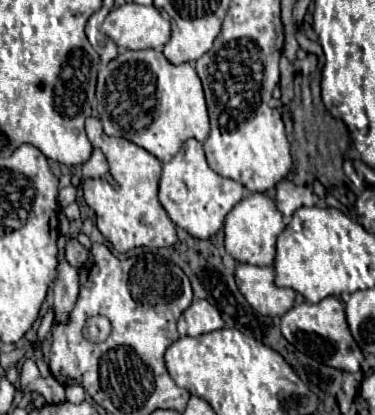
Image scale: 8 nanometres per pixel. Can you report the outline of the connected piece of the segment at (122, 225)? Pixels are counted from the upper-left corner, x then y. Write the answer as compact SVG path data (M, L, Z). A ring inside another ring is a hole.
M89 117L85 123L87 137L93 147L99 147L107 161L113 179L119 183L119 189L113 189L107 181L89 179L83 183L83 193L87 205L97 215L97 227L111 241L111 245L119 253L127 253L135 247L171 247L177 243L175 223L169 219L167 211L161 207L157 199L157 183L161 177L161 161L147 153L143 147L135 145L133 141L109 137L103 133L101 121Z

